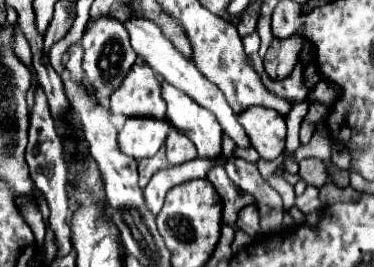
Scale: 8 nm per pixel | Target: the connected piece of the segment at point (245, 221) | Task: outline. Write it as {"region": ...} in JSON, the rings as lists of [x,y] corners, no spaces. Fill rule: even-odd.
{"region":[[[255,204],[241,208],[239,218],[237,218],[237,228],[241,228],[243,232],[247,232],[251,238],[257,238],[261,234],[259,212],[257,212],[257,206]]]}

